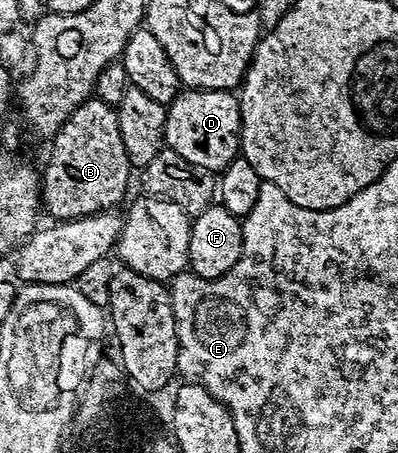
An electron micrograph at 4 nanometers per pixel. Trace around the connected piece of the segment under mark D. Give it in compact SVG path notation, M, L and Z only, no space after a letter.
M223 88L182 90L167 106L165 147L183 154L187 162L203 166L215 174L239 155L241 146L241 102Z

